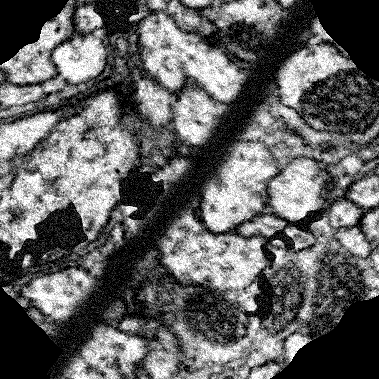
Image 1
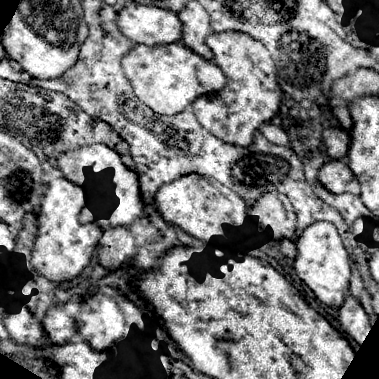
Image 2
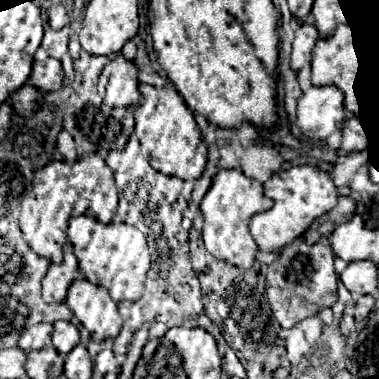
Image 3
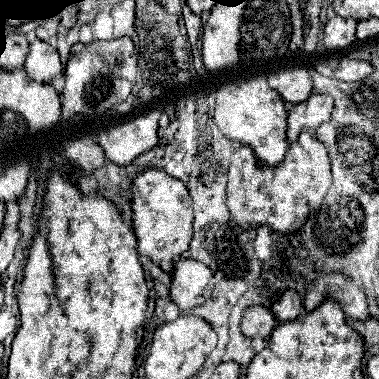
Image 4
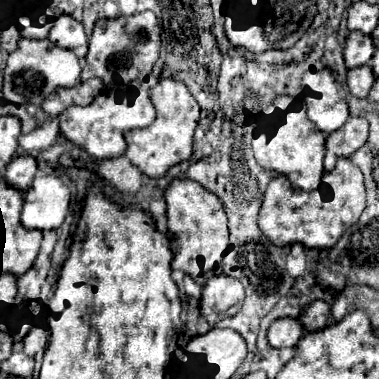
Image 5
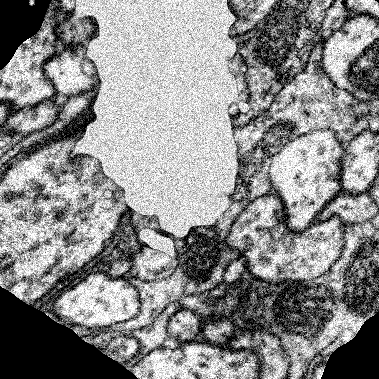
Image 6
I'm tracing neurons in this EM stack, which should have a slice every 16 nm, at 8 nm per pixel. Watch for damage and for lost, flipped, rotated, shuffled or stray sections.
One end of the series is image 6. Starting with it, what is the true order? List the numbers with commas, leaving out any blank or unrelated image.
6, 2, 3, 4, 1, 5

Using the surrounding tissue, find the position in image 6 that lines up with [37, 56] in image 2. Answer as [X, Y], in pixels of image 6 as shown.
[344, 47]

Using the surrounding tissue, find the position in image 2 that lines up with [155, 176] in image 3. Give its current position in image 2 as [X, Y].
[188, 167]

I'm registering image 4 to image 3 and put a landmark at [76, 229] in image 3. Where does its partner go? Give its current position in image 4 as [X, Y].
[277, 150]

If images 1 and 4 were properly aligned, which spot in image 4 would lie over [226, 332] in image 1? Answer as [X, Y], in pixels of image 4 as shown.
[354, 229]

